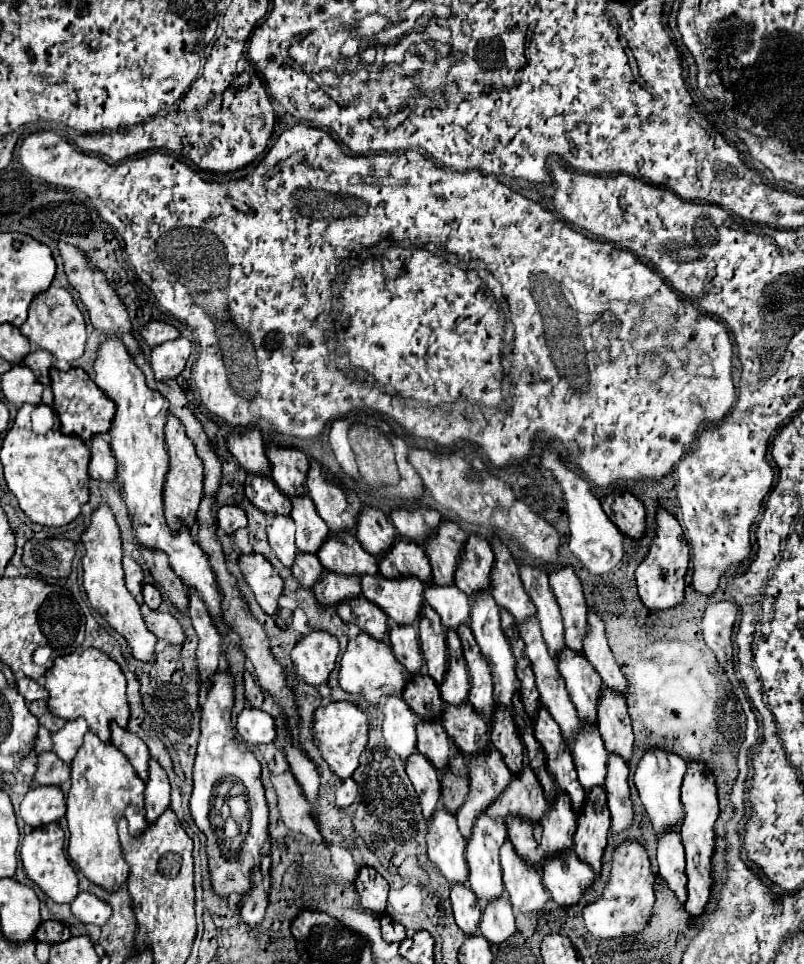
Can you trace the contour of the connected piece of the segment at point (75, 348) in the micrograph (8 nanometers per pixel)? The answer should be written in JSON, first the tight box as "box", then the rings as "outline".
{"box":[21,287,87,361],"outline":[[[49,287],[45,293],[37,295],[29,305],[29,317],[21,325],[21,333],[31,341],[33,347],[49,351],[57,361],[75,361],[83,355],[87,333],[85,319],[79,311],[73,295],[61,287]]]}

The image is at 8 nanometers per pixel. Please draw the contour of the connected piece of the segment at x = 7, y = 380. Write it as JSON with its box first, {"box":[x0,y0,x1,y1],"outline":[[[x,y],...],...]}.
{"box":[1,365,43,407],"outline":[[[15,365],[11,371],[3,373],[1,385],[5,399],[15,407],[21,407],[23,403],[31,403],[31,405],[41,403],[43,385],[37,381],[37,377],[29,367]]]}

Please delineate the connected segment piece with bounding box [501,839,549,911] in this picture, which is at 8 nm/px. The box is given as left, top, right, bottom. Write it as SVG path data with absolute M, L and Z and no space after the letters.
M509 839L501 847L501 871L503 885L509 893L513 909L533 911L545 905L549 893L543 887L541 873L531 863L527 863L527 859L521 859L517 851L513 851Z

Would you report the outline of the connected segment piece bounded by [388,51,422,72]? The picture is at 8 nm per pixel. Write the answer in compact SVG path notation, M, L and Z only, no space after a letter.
M408 51L405 53L402 64L396 65L390 63L388 66L392 69L396 69L396 67L405 68L405 72L422 72L422 59L418 55L412 54Z

